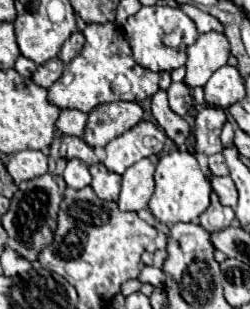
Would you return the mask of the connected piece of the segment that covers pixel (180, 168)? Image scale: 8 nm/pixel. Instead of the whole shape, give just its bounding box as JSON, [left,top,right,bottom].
[149,150,211,224]

